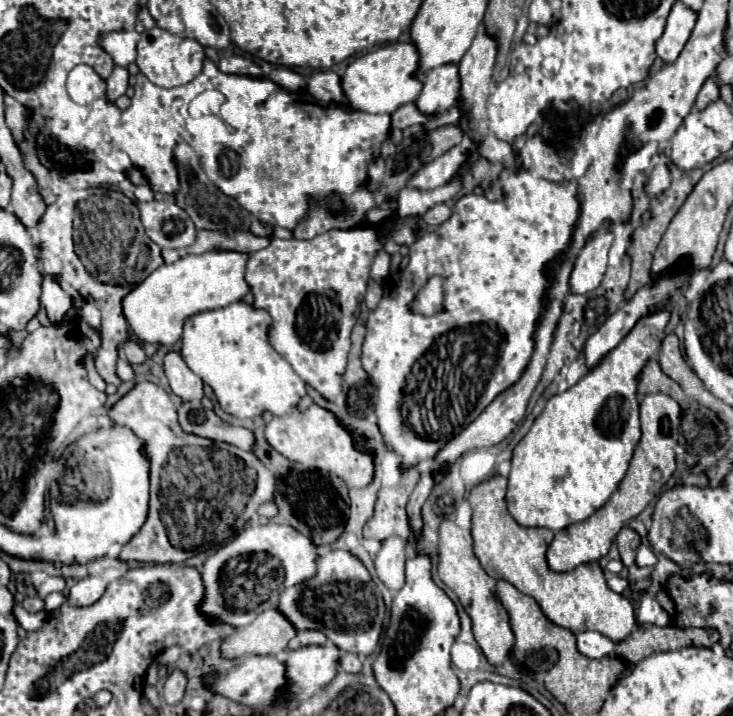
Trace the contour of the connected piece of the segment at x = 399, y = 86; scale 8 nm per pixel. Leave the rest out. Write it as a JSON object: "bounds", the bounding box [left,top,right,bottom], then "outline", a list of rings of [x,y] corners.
{"bounds":[342,42,422,114],"outline":[[[394,42],[359,56],[350,61],[342,78],[344,98],[352,108],[368,114],[392,114],[398,106],[416,100],[422,84],[418,78],[418,52],[414,44]]]}

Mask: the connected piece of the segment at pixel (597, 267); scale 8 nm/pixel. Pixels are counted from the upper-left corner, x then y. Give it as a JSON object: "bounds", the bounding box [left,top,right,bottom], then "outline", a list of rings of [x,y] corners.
{"bounds":[570,230,612,294],"outline":[[[610,230],[594,232],[580,252],[572,260],[570,272],[570,290],[576,294],[586,294],[600,286],[604,272],[608,268],[608,248],[612,242]]]}

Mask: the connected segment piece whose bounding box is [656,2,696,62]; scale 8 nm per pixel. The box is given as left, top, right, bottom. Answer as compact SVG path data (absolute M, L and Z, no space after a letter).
M676 2L668 16L664 36L656 44L658 58L664 62L674 62L678 58L678 54L682 52L684 44L688 42L694 24L696 24L696 12L692 12L682 2Z

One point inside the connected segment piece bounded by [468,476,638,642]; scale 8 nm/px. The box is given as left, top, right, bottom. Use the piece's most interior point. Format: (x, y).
(579, 600)

